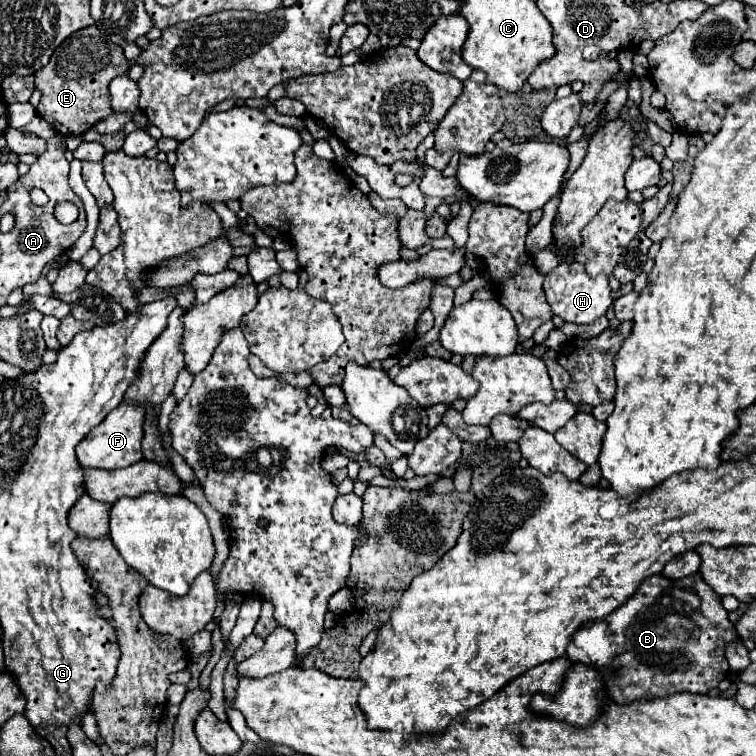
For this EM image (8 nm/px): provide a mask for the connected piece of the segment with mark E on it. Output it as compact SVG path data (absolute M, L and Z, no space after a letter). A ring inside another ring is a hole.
M96 26L74 32L58 46L58 50L54 50L50 62L34 74L36 88L42 92L38 114L66 138L88 132L96 122L112 114L108 86L112 78L124 74L128 66L130 62L126 60L122 46L114 44Z

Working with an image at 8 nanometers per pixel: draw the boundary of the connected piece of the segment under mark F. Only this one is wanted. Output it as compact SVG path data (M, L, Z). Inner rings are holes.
M124 400L120 406L116 406L100 424L94 428L78 446L76 456L82 468L104 468L104 470L118 470L124 466L132 466L134 462L142 460L140 442L144 438L144 406Z

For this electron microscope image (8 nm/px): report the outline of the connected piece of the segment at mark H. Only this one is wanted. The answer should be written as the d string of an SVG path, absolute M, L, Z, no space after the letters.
M562 262L552 272L548 272L544 276L544 294L552 312L564 322L574 324L590 324L596 318L604 316L606 310L612 306L612 290L608 286L608 276L600 274L598 278L590 278L580 262Z

